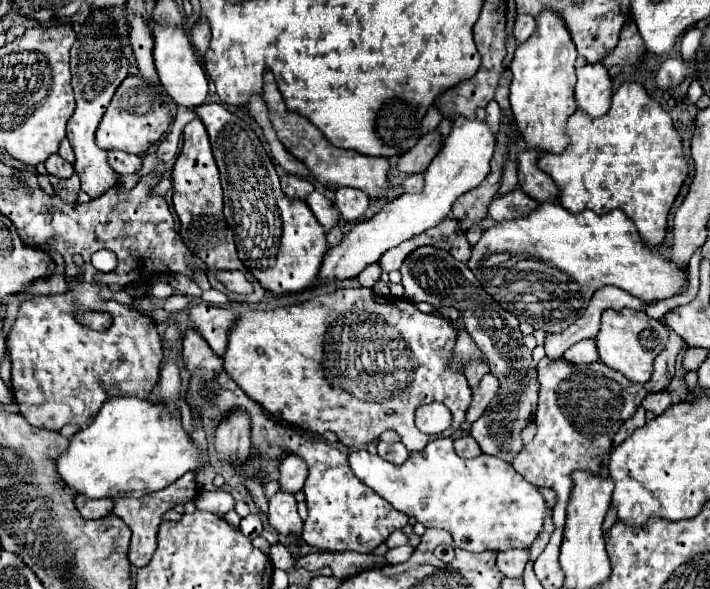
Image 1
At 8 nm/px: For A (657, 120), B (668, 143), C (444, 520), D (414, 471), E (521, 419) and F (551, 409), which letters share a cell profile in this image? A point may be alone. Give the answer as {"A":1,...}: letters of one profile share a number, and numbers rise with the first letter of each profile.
{"A":1,"B":1,"C":2,"D":2,"E":3,"F":4}

